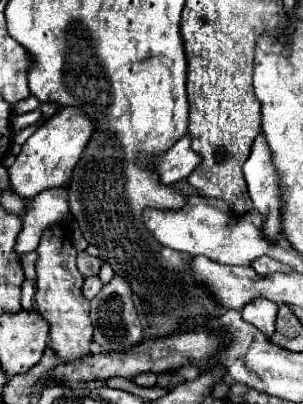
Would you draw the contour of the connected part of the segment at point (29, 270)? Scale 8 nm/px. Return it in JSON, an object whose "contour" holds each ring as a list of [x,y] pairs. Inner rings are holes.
{"contour":[[[30,251],[30,253],[24,253],[21,256],[21,264],[24,267],[24,273],[28,279],[36,279],[36,271],[34,271],[34,261],[36,261],[36,251]]]}

